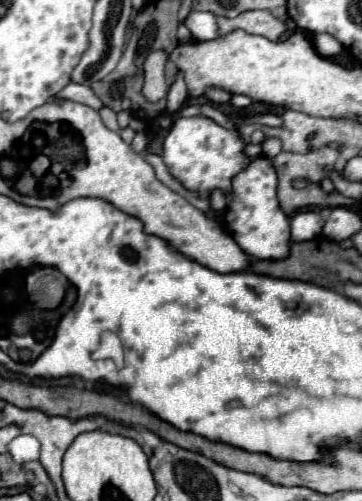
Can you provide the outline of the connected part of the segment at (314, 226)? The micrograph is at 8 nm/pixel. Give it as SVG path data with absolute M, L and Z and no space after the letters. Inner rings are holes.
M302 211L290 219L292 241L310 241L322 233L324 217L318 211Z

